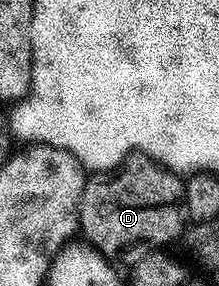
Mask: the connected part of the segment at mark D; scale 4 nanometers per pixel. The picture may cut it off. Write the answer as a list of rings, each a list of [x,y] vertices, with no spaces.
[[[131,155],[116,168],[90,175],[86,179],[79,213],[79,232],[80,235],[85,235],[86,237],[82,237],[110,262],[123,259],[125,252],[131,251],[132,248],[144,249],[148,246],[153,250],[164,249],[169,246],[165,244],[171,243],[172,240],[180,241],[186,228],[185,185],[182,177],[158,164],[150,156]]]

